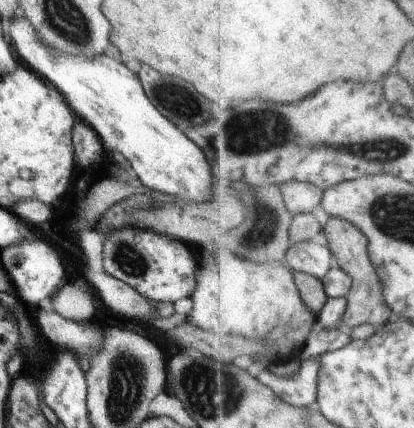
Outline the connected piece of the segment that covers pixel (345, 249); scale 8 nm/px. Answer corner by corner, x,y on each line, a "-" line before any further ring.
333,217
327,221
324,234
336,258
337,265
352,278
352,289
346,296
347,310
343,316
342,324
345,331
352,330
355,326
372,324
377,328
379,325
388,323
391,318
391,308
385,302
385,290
382,280
379,278
369,254
369,239
353,222
343,218

